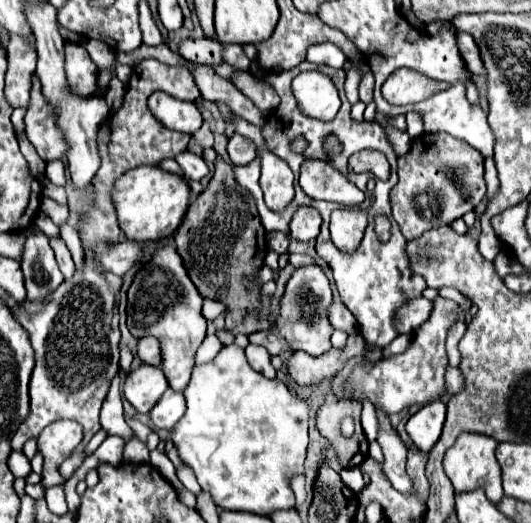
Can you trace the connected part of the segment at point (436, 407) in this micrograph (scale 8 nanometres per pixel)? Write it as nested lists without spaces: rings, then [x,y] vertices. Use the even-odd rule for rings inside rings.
[[[433,401],[425,405],[421,411],[417,411],[409,421],[407,421],[407,433],[411,441],[421,449],[421,451],[431,451],[431,447],[437,443],[441,429],[445,421],[445,403],[443,401]]]

